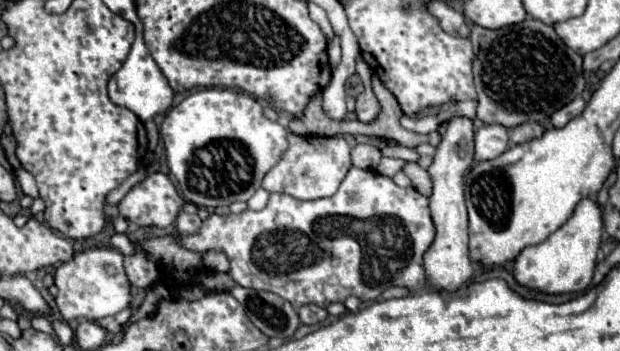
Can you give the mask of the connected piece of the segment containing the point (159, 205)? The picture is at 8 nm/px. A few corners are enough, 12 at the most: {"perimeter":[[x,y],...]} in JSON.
{"perimeter":[[150,174],[120,200],[142,228],[170,226],[184,200]]}

